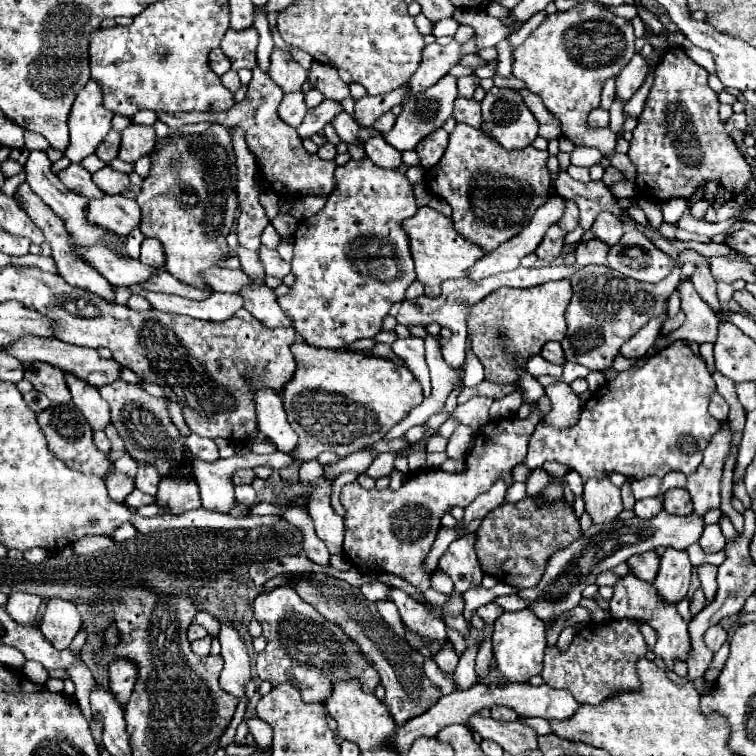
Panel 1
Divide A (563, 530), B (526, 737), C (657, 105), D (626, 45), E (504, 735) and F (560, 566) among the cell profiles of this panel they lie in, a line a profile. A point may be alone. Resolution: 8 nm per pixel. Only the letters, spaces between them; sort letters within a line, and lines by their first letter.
A
B E
C
D
F

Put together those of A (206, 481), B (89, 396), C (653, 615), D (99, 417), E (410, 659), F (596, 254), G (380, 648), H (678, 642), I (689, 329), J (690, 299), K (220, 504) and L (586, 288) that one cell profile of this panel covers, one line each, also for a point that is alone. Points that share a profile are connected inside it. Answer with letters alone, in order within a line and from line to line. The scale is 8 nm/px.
A K
B D
C H
E G
F
I J
L

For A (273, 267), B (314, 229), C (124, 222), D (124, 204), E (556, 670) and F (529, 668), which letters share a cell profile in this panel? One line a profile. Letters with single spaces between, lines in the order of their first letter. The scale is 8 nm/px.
A
B
C D
E
F

